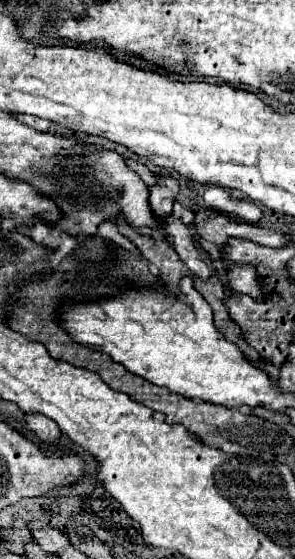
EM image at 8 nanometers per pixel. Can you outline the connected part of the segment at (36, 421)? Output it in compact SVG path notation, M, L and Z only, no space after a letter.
M29 413L29 415L27 415L27 425L29 425L29 429L31 429L45 445L57 447L59 439L61 439L61 431L59 431L59 427L57 427L51 419L47 419L47 417L39 415L39 413Z

